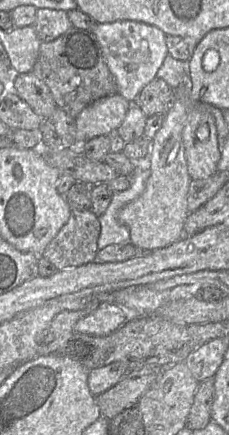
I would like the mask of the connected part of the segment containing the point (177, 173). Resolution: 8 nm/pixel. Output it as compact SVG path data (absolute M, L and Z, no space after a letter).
M173 99L164 115L160 130L151 141L149 155L150 177L143 193L119 212L121 224L130 231L130 243L139 251L149 252L164 248L184 236L184 223L190 214L188 191L191 177L188 173L182 132L186 121L185 105Z

